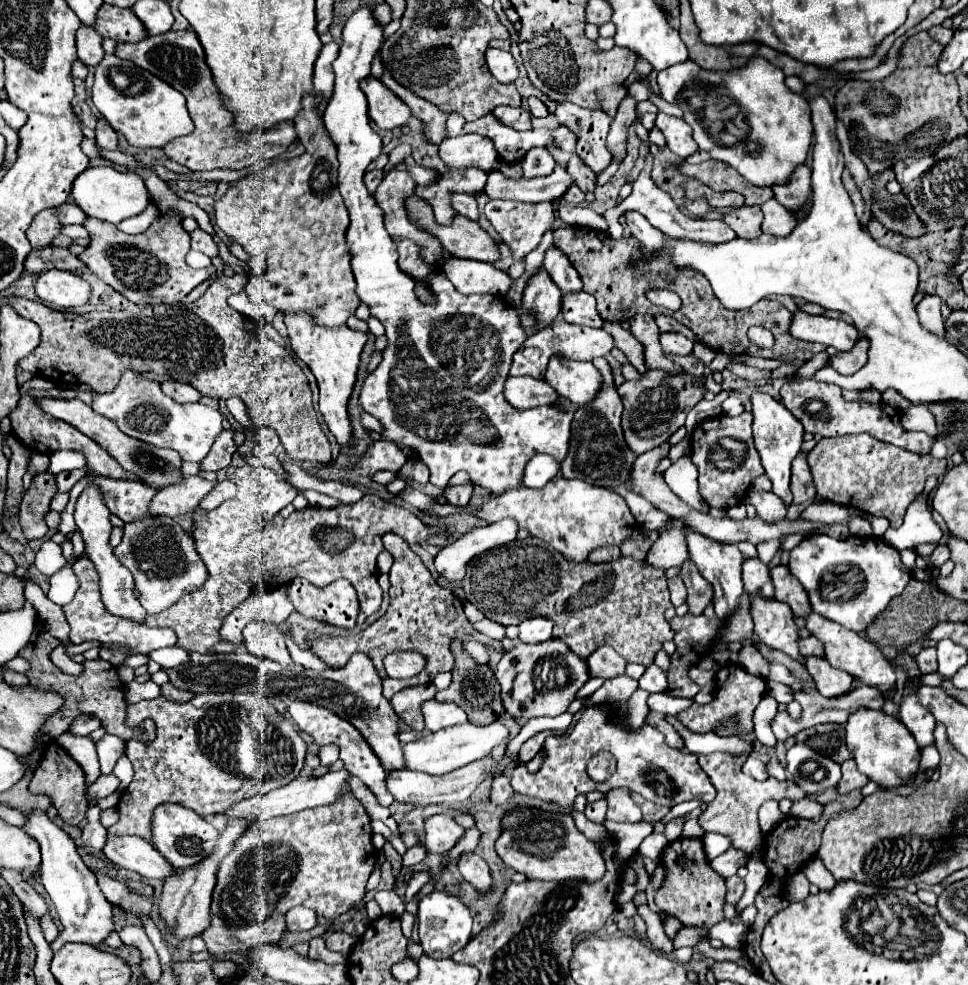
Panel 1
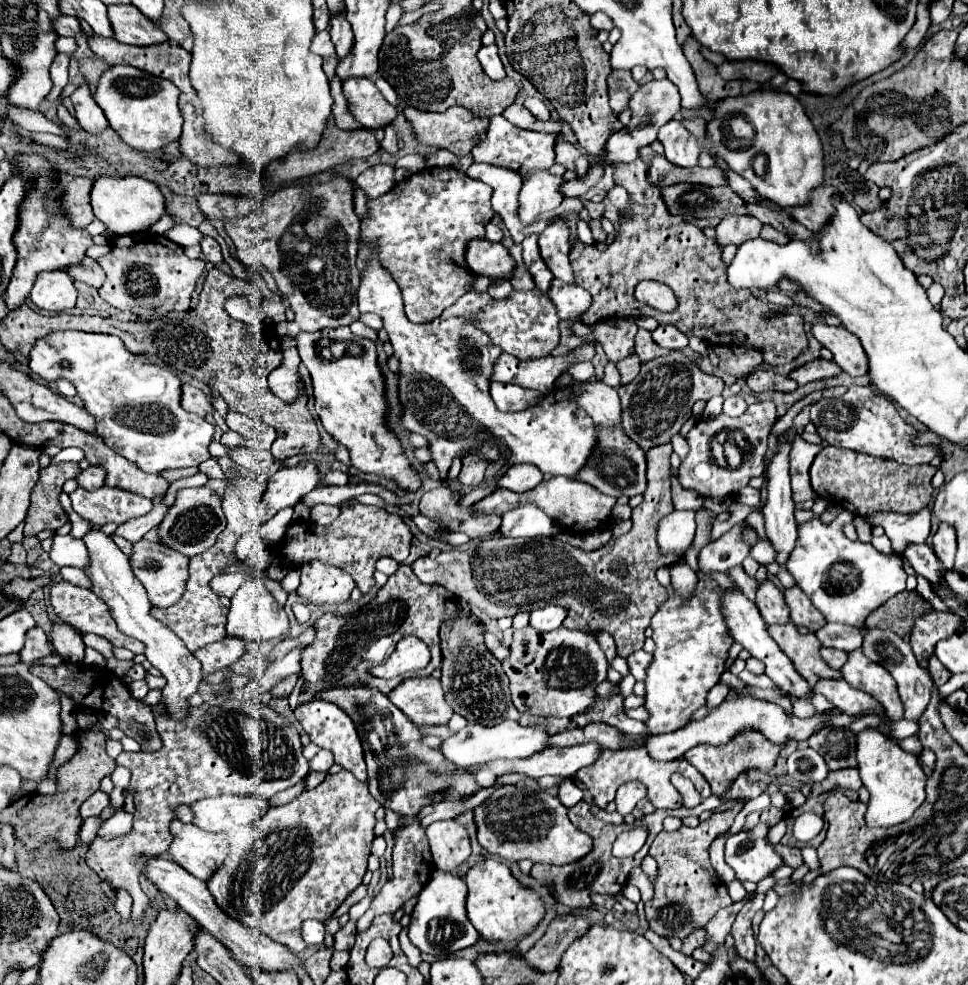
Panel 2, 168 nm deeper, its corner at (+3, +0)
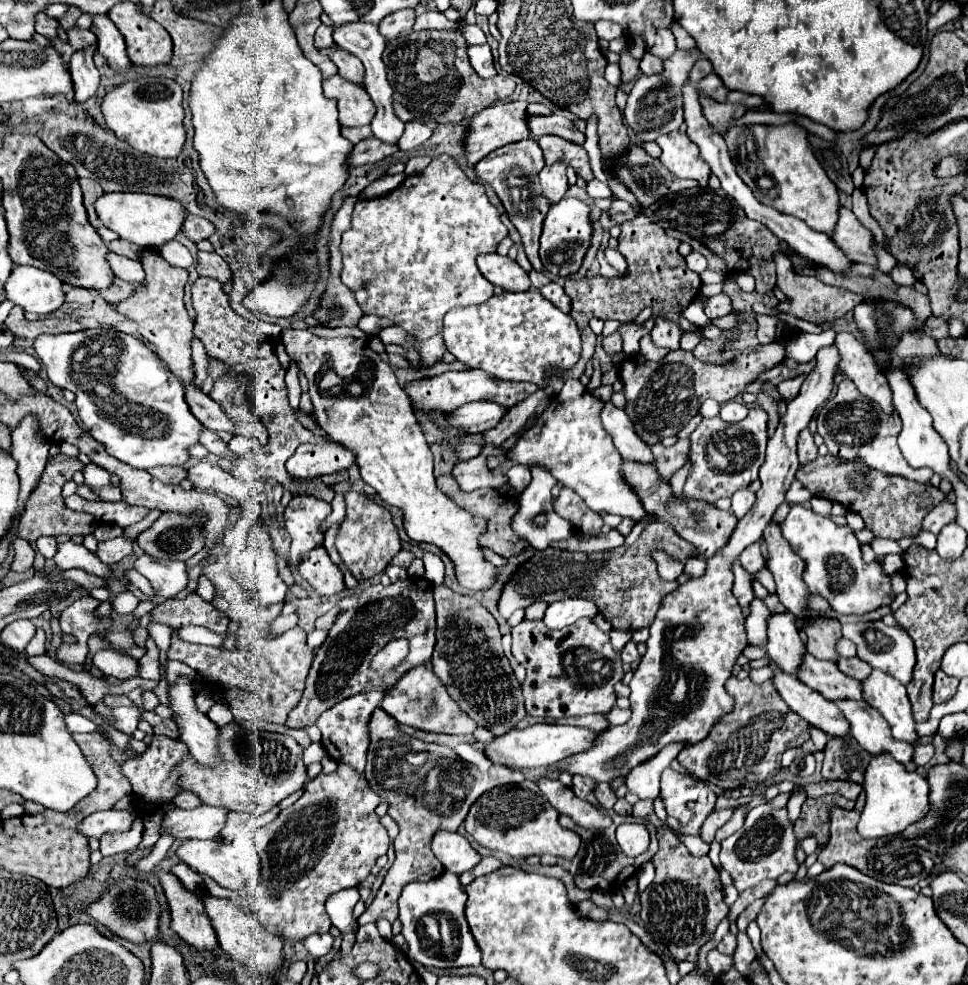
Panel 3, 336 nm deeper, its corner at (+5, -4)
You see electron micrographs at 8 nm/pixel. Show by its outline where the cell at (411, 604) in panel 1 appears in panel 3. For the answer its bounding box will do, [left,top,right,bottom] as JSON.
[285,577,435,729]

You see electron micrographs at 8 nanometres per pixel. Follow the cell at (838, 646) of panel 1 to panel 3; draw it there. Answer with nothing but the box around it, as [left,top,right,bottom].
[863,669,919,743]

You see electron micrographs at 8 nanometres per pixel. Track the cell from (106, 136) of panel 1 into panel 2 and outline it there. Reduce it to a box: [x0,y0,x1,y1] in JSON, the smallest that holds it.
[71,83,109,135]

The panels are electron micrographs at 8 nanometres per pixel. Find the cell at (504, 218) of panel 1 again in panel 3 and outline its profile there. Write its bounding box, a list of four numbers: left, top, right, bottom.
[539,161,569,203]

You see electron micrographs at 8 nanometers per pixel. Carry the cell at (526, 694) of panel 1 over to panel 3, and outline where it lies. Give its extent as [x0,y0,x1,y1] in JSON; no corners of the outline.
[513,619,625,717]

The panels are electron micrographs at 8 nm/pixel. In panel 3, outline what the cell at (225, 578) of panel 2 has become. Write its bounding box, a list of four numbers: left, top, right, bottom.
[197,575,215,601]

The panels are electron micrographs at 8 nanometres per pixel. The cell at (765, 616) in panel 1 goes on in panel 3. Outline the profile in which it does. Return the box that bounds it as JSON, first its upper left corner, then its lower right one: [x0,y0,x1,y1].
[799,655,863,701]

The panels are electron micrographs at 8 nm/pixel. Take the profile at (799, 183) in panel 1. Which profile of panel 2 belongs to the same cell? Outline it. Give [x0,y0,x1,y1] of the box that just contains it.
[789,185,837,231]

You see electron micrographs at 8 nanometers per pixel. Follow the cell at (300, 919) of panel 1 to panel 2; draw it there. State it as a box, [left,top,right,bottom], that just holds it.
[301,919,325,945]

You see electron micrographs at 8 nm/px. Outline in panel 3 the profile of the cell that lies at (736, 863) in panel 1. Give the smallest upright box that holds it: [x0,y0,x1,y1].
[719,805,799,891]

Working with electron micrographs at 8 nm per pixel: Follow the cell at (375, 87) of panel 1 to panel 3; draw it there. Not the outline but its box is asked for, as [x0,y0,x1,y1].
[323,75,375,127]

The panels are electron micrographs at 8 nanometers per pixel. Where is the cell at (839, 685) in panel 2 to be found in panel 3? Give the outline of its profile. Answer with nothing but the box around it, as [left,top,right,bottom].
[837,701,913,765]

